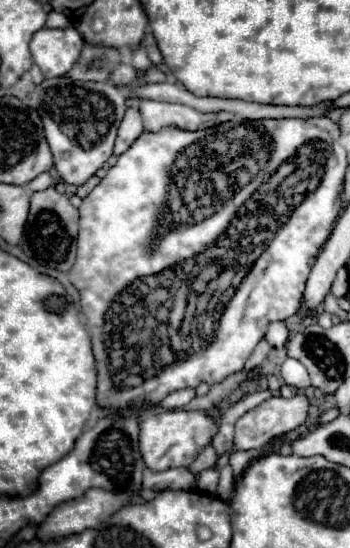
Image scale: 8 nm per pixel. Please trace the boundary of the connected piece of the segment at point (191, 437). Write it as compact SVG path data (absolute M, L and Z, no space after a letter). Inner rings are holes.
M161 412L151 414L141 422L141 456L151 470L167 470L177 466L189 466L191 460L211 442L215 432L215 420L205 412Z

